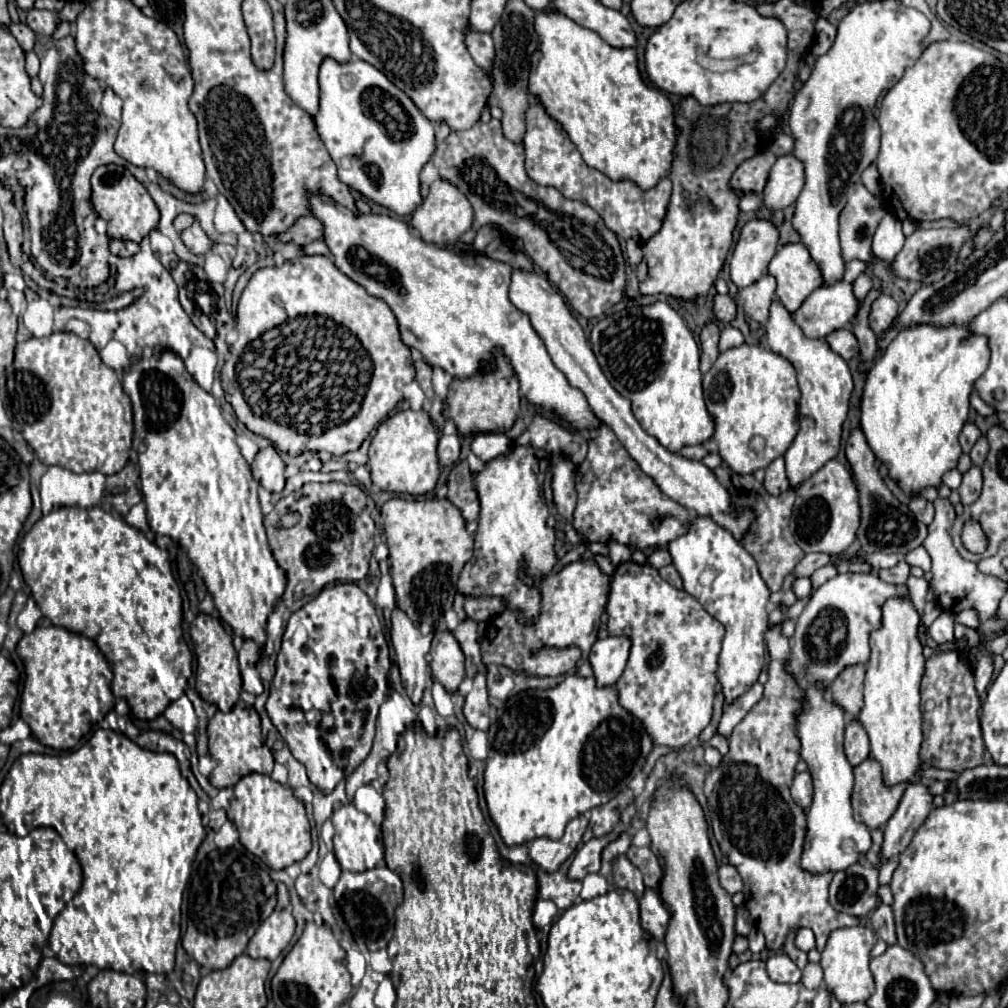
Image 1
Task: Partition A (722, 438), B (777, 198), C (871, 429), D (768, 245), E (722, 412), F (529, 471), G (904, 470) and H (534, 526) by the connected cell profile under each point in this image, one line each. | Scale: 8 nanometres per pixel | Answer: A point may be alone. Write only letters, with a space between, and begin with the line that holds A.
A E
B
C G
D
F H

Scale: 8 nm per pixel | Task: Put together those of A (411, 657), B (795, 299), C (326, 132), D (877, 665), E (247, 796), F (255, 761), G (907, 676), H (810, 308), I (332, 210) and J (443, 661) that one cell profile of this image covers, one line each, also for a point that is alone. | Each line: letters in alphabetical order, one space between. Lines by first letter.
A
B
C
D G
E
F
H
I
J

